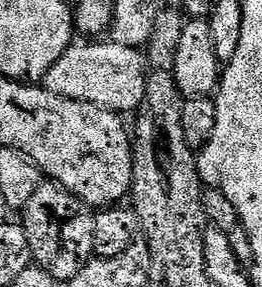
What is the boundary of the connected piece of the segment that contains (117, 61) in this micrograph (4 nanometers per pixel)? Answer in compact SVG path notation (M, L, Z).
M106 39L91 40L94 41L91 45L71 44L62 59L47 71L45 88L61 97L94 102L115 111L141 110L146 103L152 74L147 54L133 45L120 45L113 39L102 40Z

